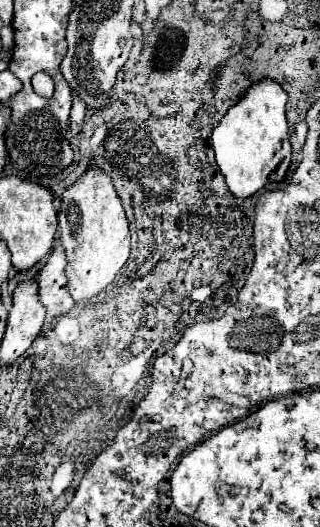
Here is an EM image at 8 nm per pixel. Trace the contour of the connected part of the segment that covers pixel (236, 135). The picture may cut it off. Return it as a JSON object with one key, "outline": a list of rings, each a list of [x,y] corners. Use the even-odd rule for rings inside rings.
{"outline":[[[273,80],[253,84],[247,94],[225,114],[211,134],[219,172],[237,200],[247,200],[269,182],[281,182],[291,162],[291,144],[285,118],[287,92]]]}

